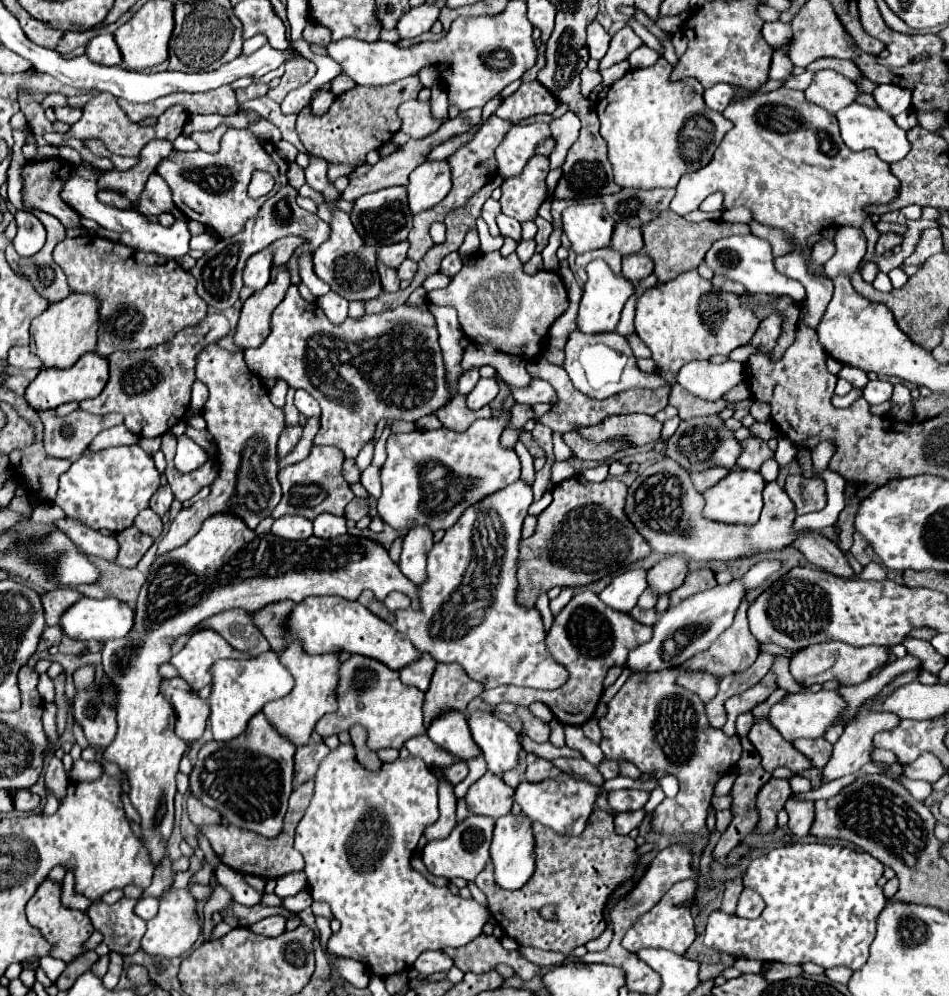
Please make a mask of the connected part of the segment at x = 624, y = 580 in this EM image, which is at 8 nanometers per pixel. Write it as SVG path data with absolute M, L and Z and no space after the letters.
M627 569L616 575L611 585L599 593L599 599L615 611L629 613L637 605L637 599L645 587L645 569Z

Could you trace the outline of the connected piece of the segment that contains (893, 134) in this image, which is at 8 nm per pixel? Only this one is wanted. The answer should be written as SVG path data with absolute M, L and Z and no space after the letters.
M853 103L849 107L845 107L843 111L837 113L837 121L841 127L841 137L845 141L845 145L853 151L863 151L863 149L875 149L877 155L885 161L885 163L895 163L899 159L903 159L909 153L909 141L907 141L907 133L895 125L893 117L881 109L869 109L867 105L859 105Z

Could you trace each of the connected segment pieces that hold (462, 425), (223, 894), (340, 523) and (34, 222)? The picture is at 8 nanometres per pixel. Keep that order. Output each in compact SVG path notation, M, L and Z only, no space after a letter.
M457 395L451 403L443 405L439 411L437 411L437 417L439 421L443 423L443 427L447 429L453 429L457 433L463 433L471 427L473 421L477 419L491 419L493 413L491 413L491 407L487 405L485 409L479 409L479 411L471 411L467 405L465 405L465 395Z
M219 885L219 887L215 887L213 897L209 899L209 903L207 903L207 905L205 905L205 909L203 909L205 919L209 919L209 917L211 917L211 913L221 911L221 907L225 907L227 903L231 903L231 895L229 895L221 885Z
M323 513L323 515L319 515L315 521L313 521L313 525L315 525L315 537L327 537L327 539L331 539L331 537L339 537L339 535L343 535L343 533L347 533L347 527L345 527L345 517L337 517L337 515L331 515L331 513Z
M27 211L15 213L17 221L17 237L13 239L13 247L21 257L35 255L45 245L45 227L43 223Z

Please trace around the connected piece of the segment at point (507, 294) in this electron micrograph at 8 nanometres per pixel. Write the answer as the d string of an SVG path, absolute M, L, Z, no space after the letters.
M499 251L479 253L475 265L463 265L445 289L429 291L427 299L433 305L455 307L461 329L473 343L491 345L497 351L523 359L533 359L541 353L541 335L569 307L565 285L557 273L527 275L517 253L503 257Z

